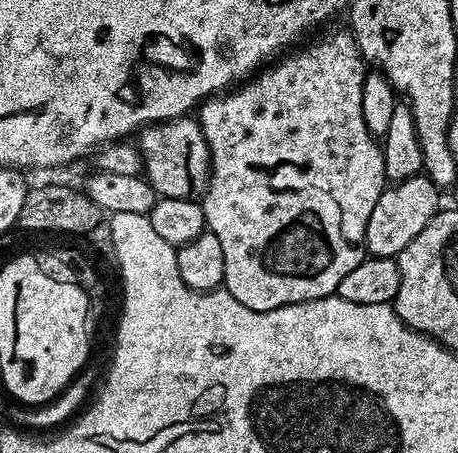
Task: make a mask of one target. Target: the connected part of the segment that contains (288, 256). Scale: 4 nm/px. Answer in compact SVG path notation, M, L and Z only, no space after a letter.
M346 29L334 31L316 40L307 51L297 51L290 53L295 55L287 54L263 66L241 85L225 93L211 95L196 111L196 118L210 150L210 183L200 202L208 230L220 237L220 249L224 249L224 289L236 297L240 305L248 305L248 309L257 311L289 307L291 303L307 303L335 294L340 281L344 281L344 277L348 277L348 273L352 273L352 269L362 263L368 217L372 217L372 209L376 209L376 201L388 183L379 140L369 131L364 121L361 102L368 67L358 52L353 35Z

